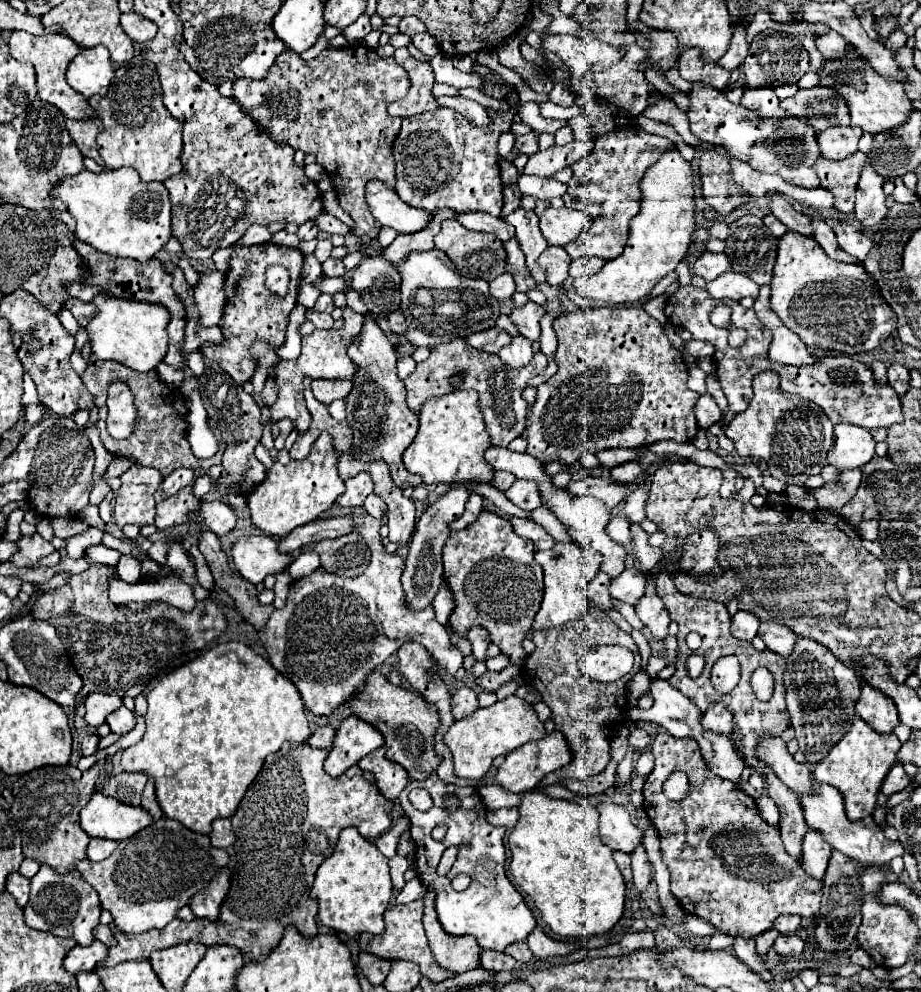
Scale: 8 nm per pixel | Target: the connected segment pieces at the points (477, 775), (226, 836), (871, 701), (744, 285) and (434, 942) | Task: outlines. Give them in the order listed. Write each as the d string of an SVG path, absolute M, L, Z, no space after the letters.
M509 695L507 699L497 701L491 707L477 709L469 717L455 721L451 729L445 733L443 741L453 753L455 775L463 779L481 779L491 769L495 757L507 755L529 741L541 739L543 735L545 735L545 725L537 719L533 705L529 705L525 699Z
M215 819L209 837L211 837L211 845L215 845L215 847L221 847L221 849L231 847L235 843L235 833L231 829L231 821L229 819Z
M863 685L861 699L855 703L855 713L877 733L883 735L893 733L893 729L899 725L895 703L881 691L871 689L869 685Z
M727 271L727 273L719 275L715 281L707 283L707 291L715 299L739 301L743 297L757 297L759 285L755 281L751 281L749 277L745 277L743 273Z
M429 887L427 893L425 893L425 899L423 899L425 901L423 925L425 925L425 931L427 931L429 947L433 951L435 961L443 969L447 969L455 975L477 969L479 957L481 957L479 943L475 941L475 937L469 937L469 935L467 937L453 937L449 933L445 933L443 927L439 925L433 899L435 899L435 893Z

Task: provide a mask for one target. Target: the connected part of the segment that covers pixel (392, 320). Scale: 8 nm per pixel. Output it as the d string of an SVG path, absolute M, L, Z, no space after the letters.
M401 311L389 313L389 329L393 333L405 333L407 331L407 323L405 323L405 317Z

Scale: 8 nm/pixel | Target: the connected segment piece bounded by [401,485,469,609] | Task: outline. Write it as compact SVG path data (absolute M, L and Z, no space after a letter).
M465 485L451 489L449 493L445 493L443 497L439 497L435 503L431 503L431 507L421 515L421 519L417 521L415 527L415 535L409 543L409 553L407 553L407 561L405 561L405 571L401 575L401 585L405 591L405 601L409 609L425 609L427 605L433 603L433 597L439 591L439 585L443 583L443 561L441 561L441 551L445 545L449 531L449 523L455 521L457 517L461 517L465 503L467 503L469 491Z

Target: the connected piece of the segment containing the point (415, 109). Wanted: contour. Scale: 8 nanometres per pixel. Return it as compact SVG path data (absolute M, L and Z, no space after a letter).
M407 47L395 49L395 61L407 71L411 85L403 99L389 105L389 113L397 117L413 117L425 111L433 111L437 107L437 101L431 93L431 87L433 87L431 65L413 59Z

